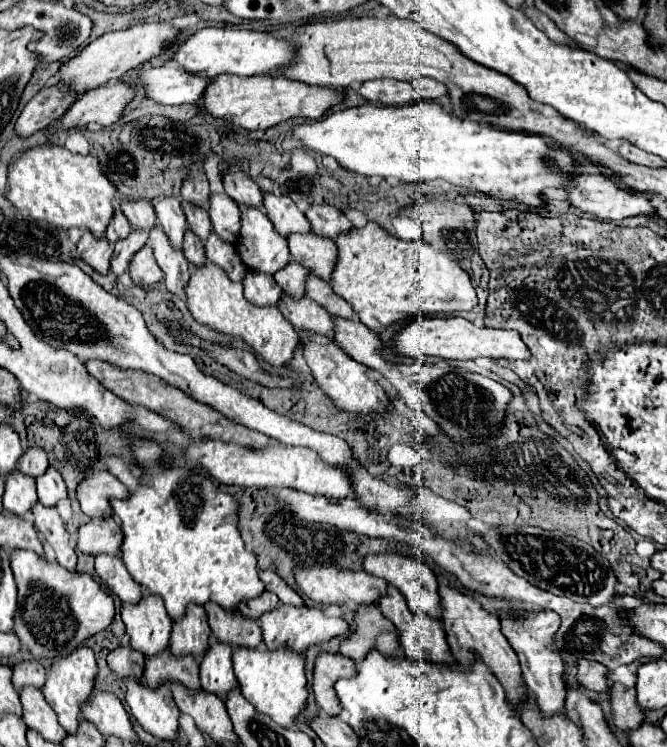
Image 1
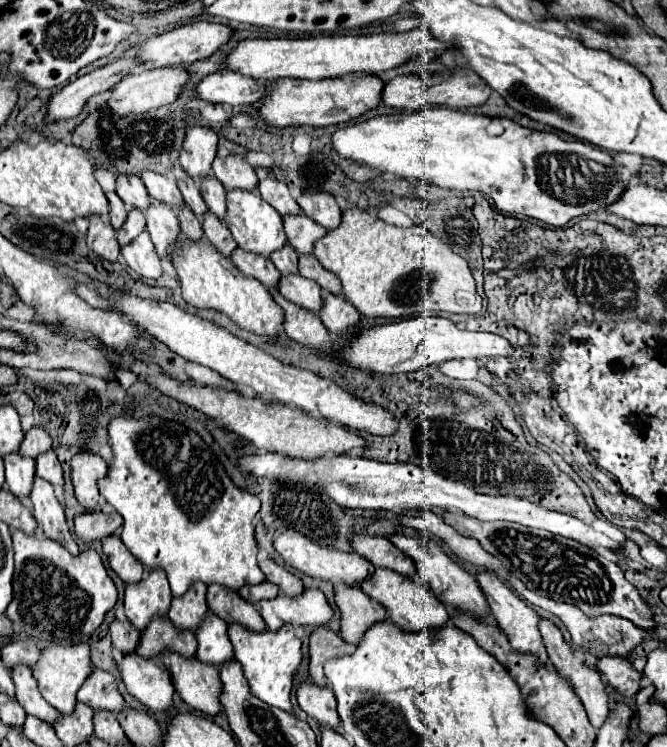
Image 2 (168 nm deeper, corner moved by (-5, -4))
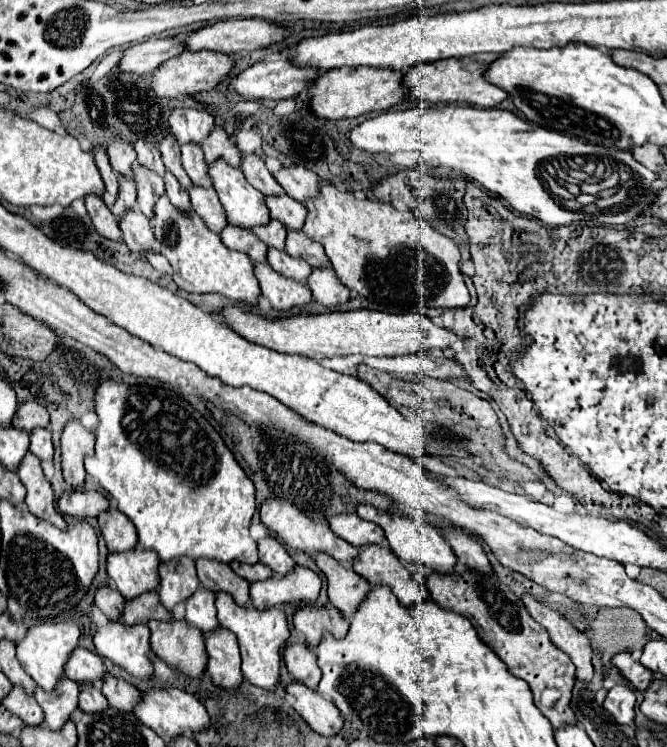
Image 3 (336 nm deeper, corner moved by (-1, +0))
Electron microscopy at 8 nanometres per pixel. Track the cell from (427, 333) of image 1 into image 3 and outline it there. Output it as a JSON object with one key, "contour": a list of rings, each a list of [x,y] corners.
{"contour":[[[225,308],[221,312],[223,322],[227,322],[235,332],[243,338],[261,344],[265,348],[285,352],[285,354],[299,354],[313,360],[333,358],[333,356],[403,356],[403,354],[417,354],[421,350],[447,350],[453,342],[465,342],[465,336],[459,336],[443,326],[431,322],[431,318],[423,314],[387,314],[377,310],[351,310],[351,312],[331,312],[321,316],[291,316],[283,320],[265,320],[257,314],[243,312],[239,308]]]}

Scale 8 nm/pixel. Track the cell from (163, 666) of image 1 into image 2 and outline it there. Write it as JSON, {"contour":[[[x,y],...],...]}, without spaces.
{"contour":[[[153,618],[153,622],[149,622],[149,626],[141,632],[135,652],[149,658],[161,654],[161,650],[173,650],[183,656],[195,656],[195,634],[191,630],[175,628],[169,618]]]}

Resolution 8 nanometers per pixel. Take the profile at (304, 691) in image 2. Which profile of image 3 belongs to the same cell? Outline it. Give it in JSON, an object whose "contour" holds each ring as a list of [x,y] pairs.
{"contour":[[[305,642],[287,644],[285,664],[295,682],[305,684],[311,690],[317,690],[317,684],[321,680],[321,670],[317,666],[315,654],[305,646]]]}

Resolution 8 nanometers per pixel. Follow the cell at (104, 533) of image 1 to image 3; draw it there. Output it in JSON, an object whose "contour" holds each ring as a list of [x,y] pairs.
{"contour":[[[71,490],[65,492],[59,500],[57,506],[63,514],[73,516],[77,520],[85,520],[85,518],[97,518],[101,512],[109,510],[109,500],[105,496],[101,496],[99,492],[93,490]]]}

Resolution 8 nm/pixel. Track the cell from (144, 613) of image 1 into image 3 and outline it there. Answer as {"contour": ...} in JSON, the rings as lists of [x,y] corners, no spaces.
{"contour":[[[135,548],[125,554],[109,554],[107,574],[115,580],[125,600],[133,600],[145,592],[155,592],[159,578],[159,558],[153,550]]]}

